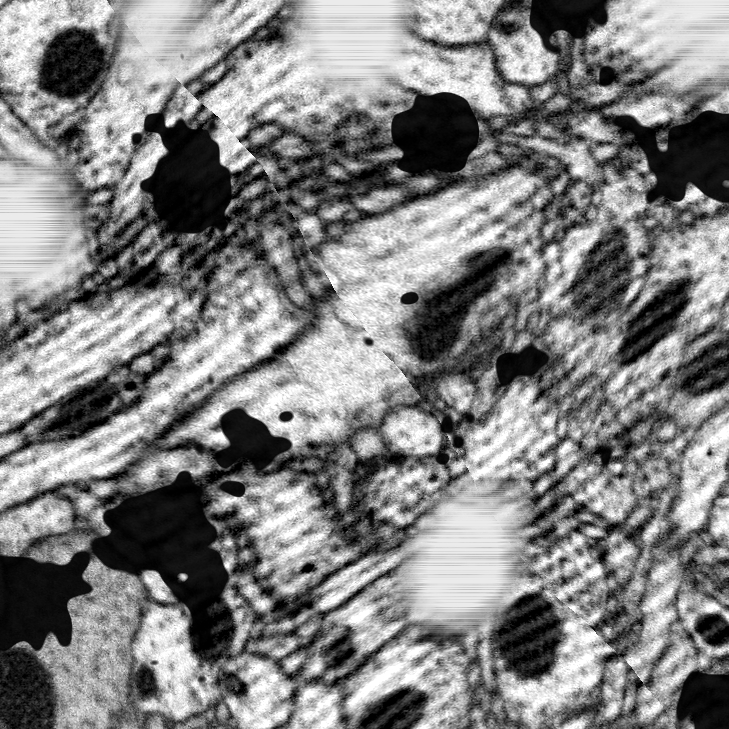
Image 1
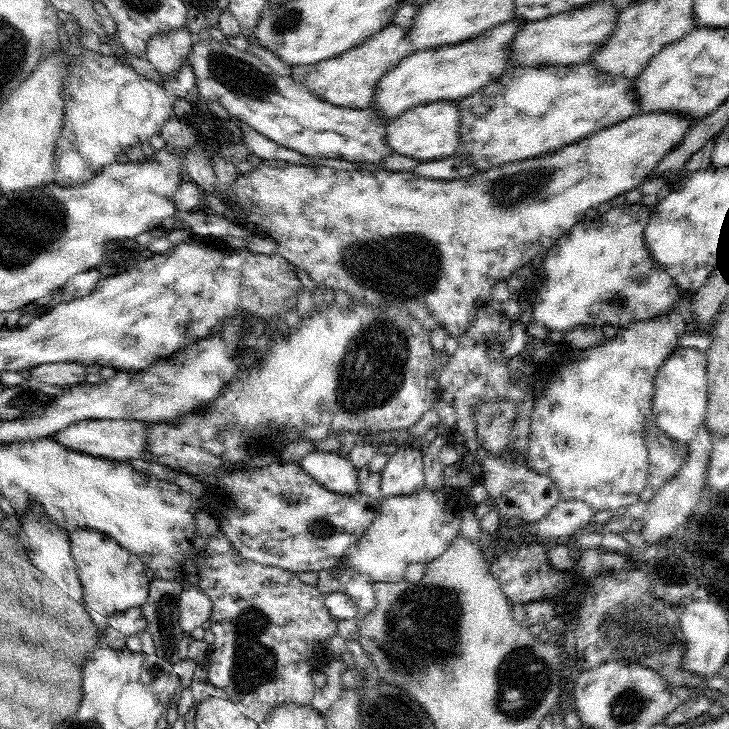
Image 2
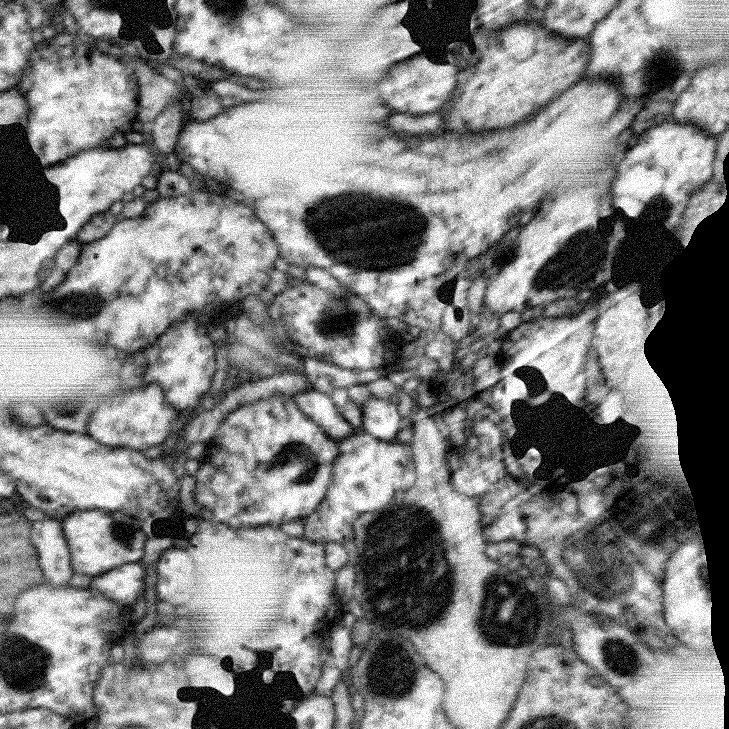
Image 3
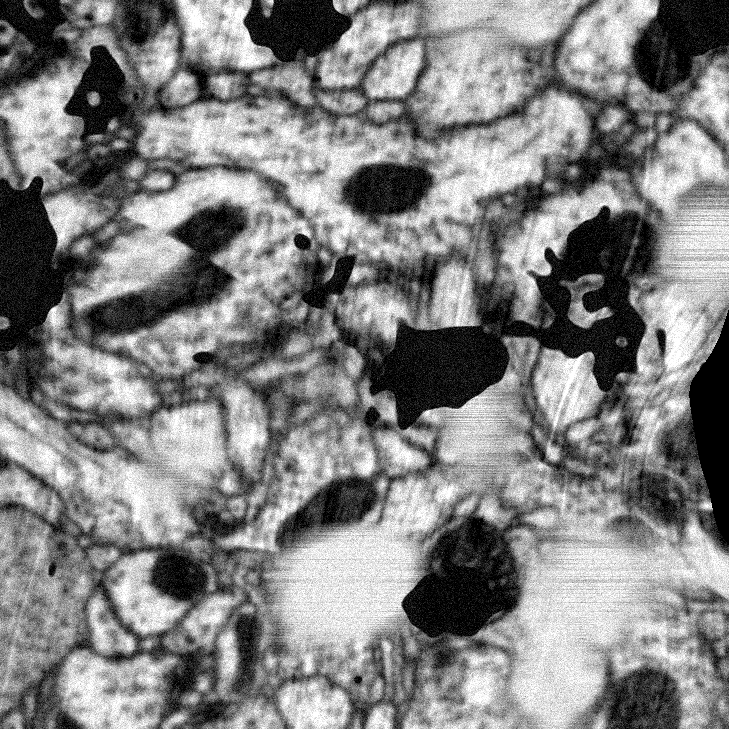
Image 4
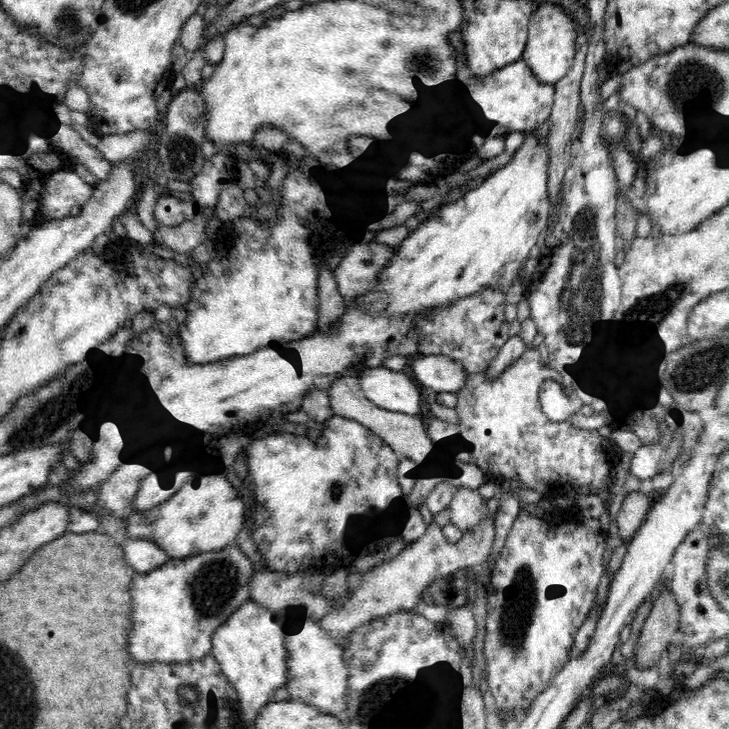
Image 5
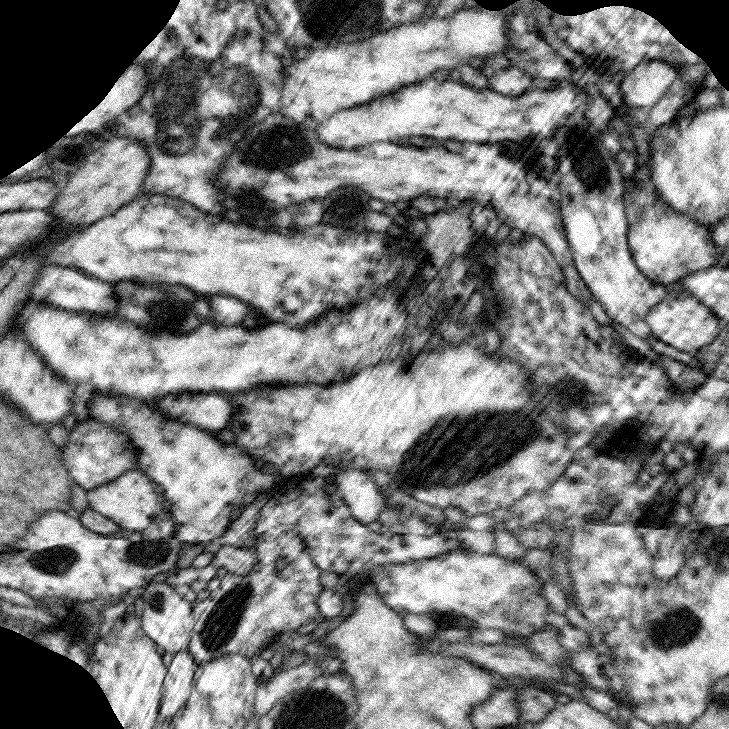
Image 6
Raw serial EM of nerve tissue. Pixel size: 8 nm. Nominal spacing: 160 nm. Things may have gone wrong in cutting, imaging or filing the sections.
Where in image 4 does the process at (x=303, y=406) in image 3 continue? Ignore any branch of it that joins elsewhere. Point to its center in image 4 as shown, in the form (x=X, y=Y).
(x=396, y=460)

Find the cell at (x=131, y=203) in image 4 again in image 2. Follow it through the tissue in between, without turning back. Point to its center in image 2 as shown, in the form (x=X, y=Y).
(x=133, y=319)

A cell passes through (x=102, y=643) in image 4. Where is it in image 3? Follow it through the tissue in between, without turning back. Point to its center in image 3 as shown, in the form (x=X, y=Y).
(x=55, y=558)

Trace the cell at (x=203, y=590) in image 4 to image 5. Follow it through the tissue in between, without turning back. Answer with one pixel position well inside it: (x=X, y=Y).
(x=201, y=516)

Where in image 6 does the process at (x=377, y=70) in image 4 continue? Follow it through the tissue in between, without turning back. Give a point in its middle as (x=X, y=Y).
(x=682, y=324)

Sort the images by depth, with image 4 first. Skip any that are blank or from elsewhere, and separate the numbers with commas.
4, 3, 2, 6, 1, 5

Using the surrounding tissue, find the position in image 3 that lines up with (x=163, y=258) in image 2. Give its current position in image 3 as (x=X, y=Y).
(x=140, y=225)

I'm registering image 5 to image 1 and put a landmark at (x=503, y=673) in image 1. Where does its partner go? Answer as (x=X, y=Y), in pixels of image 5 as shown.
(x=492, y=676)

